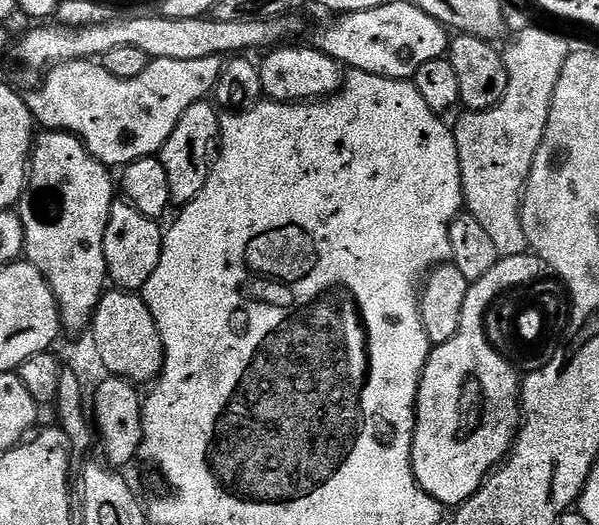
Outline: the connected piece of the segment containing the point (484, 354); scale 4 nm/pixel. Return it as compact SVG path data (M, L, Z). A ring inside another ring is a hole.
M527 253L524 255L504 255L499 258L496 265L492 265L489 273L484 273L484 277L480 277L474 283L471 283L468 289L468 298L464 301L464 313L460 313L460 329L456 329L456 337L452 337L452 341L444 341L437 344L431 350L428 361L422 370L420 377L420 385L418 386L418 396L416 397L416 405L414 406L414 440L412 441L412 469L416 481L420 485L420 489L424 489L424 493L431 495L437 503L442 504L446 509L457 509L463 503L467 503L473 495L480 490L482 484L486 482L488 476L505 460L509 455L511 447L514 446L514 440L518 437L518 429L522 421L522 400L520 398L520 375L503 355L501 355L494 346L490 344L490 339L486 335L486 312L491 310L492 304L497 300L498 296L504 294L505 291L511 291L514 287L523 287L526 283L537 283L543 278L544 264L537 255Z

